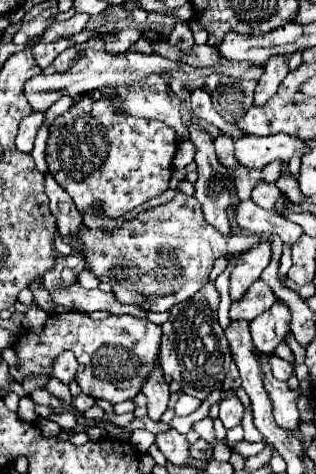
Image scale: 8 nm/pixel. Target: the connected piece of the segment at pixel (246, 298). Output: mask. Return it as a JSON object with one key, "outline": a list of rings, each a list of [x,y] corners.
{"outline":[[[257,280],[247,288],[247,294],[243,294],[239,302],[231,304],[229,318],[231,320],[253,320],[261,312],[265,312],[273,302],[275,302],[275,294],[271,292],[271,288],[263,280]]]}

